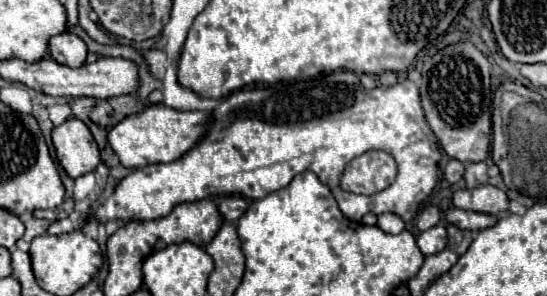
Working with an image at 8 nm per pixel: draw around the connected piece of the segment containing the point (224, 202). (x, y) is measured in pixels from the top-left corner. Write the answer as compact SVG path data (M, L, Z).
M220 197L218 199L218 211L224 221L238 221L240 215L244 215L248 203L242 197Z

